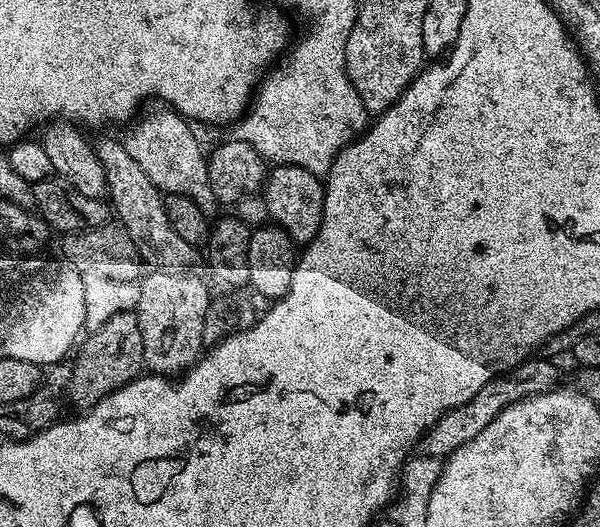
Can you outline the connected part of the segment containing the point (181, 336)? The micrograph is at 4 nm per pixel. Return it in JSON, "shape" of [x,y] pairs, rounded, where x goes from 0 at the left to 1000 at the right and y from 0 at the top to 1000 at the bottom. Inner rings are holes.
{"shape":[[[257,509],[248,518],[230,535],[233,569],[227,583],[233,639],[240,645],[240,694],[252,710],[302,713],[340,670],[340,600],[353,552],[333,522],[317,520],[323,516]]]}

